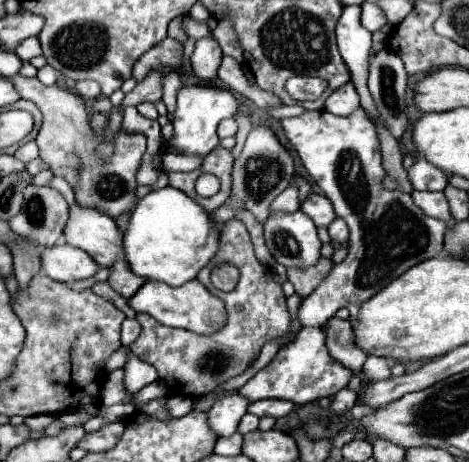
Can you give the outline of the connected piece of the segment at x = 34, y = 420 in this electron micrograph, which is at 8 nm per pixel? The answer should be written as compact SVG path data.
M40 414L40 416L30 416L24 420L24 424L28 426L30 430L30 440L38 440L40 436L44 436L44 430L46 426L50 426L54 420L52 414Z

